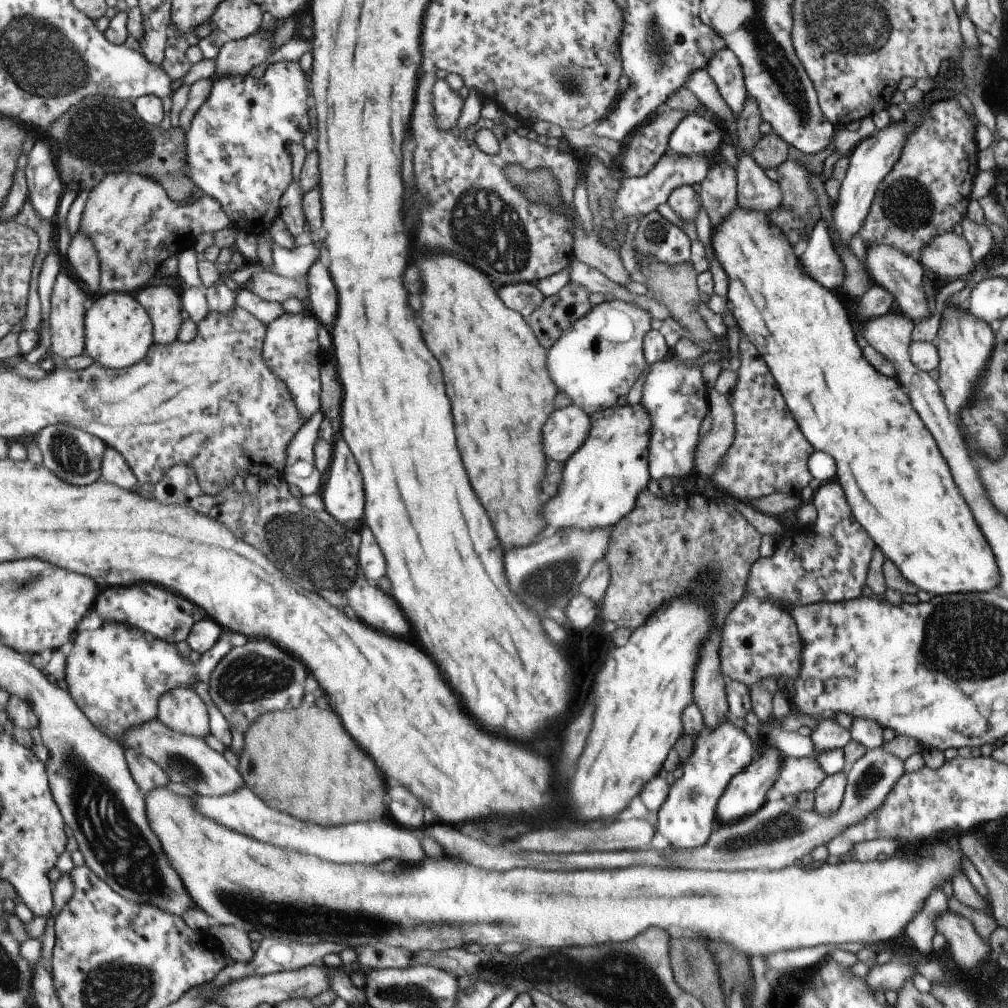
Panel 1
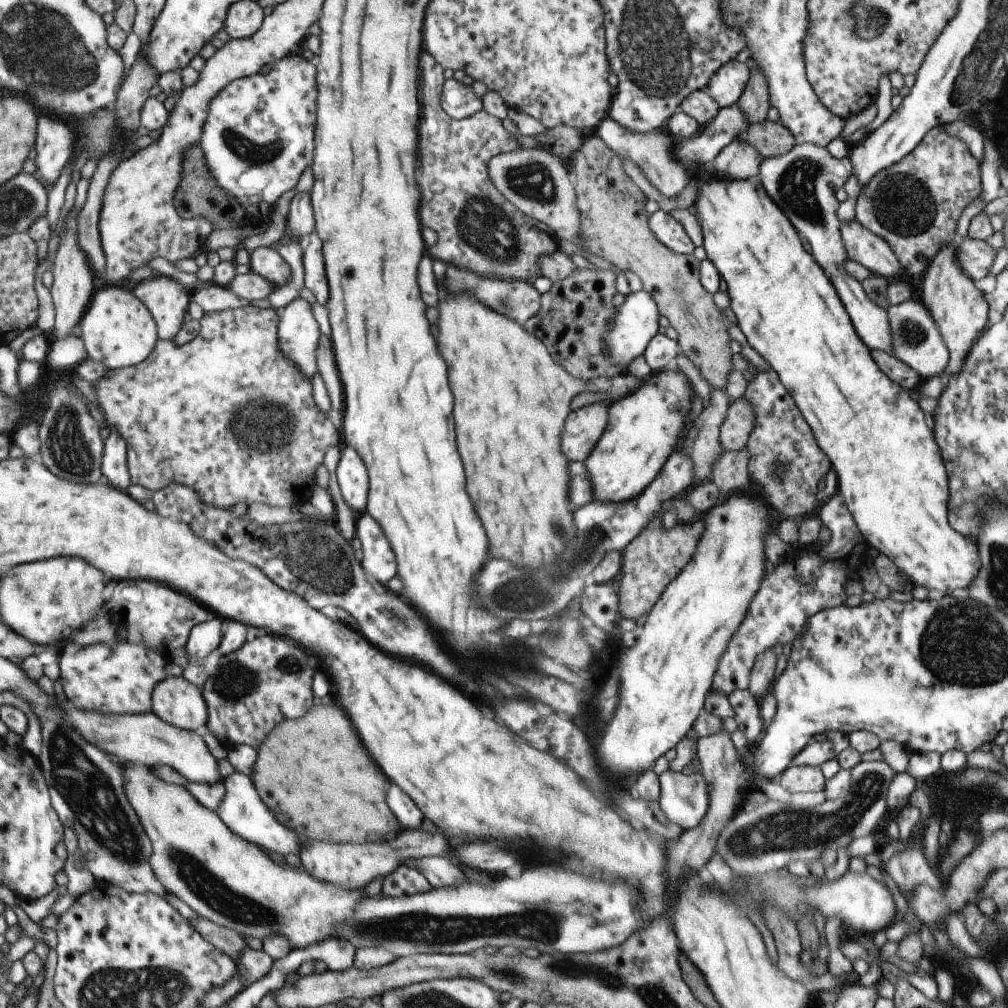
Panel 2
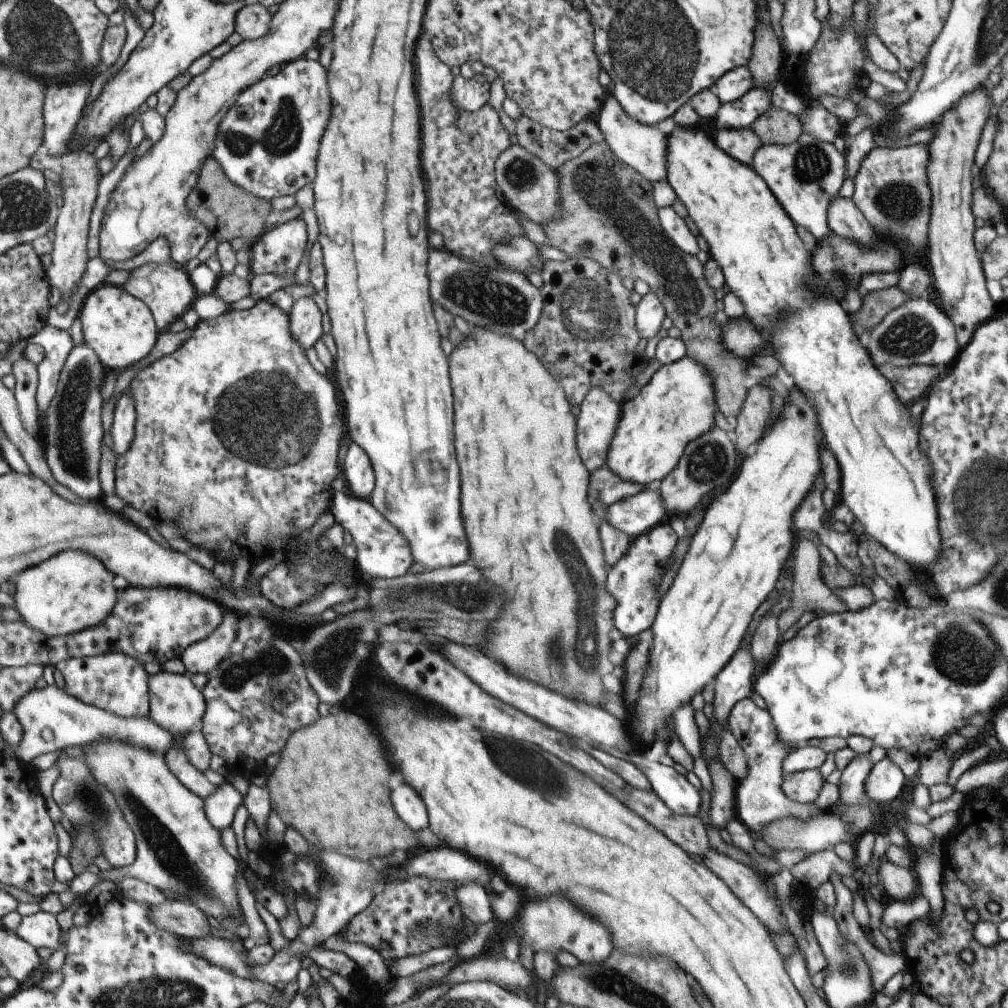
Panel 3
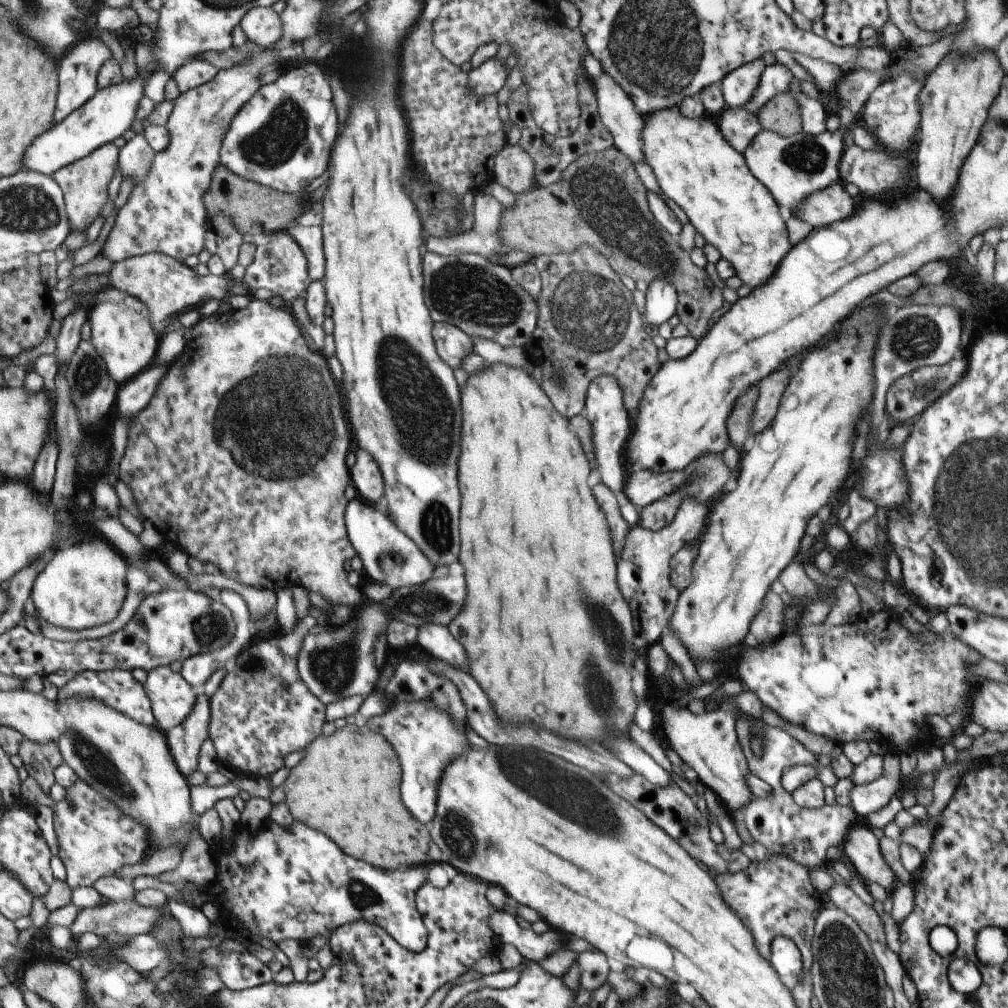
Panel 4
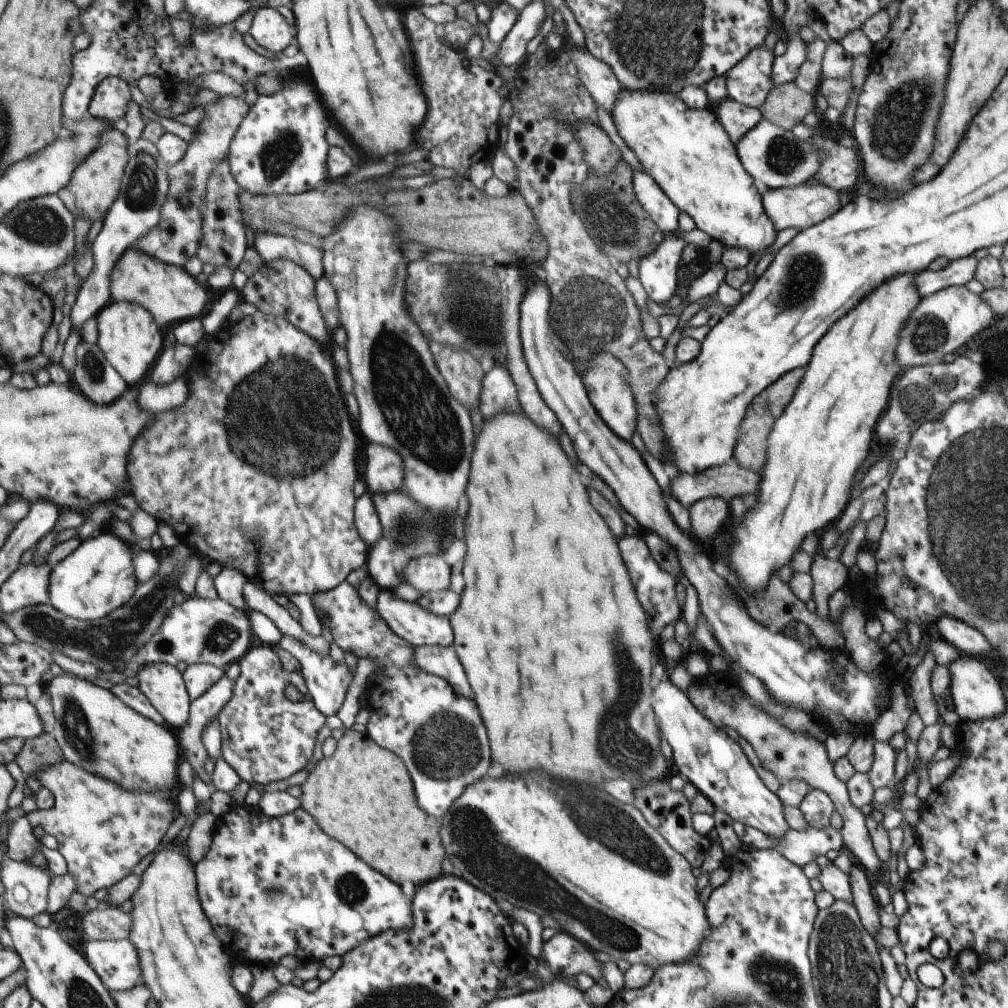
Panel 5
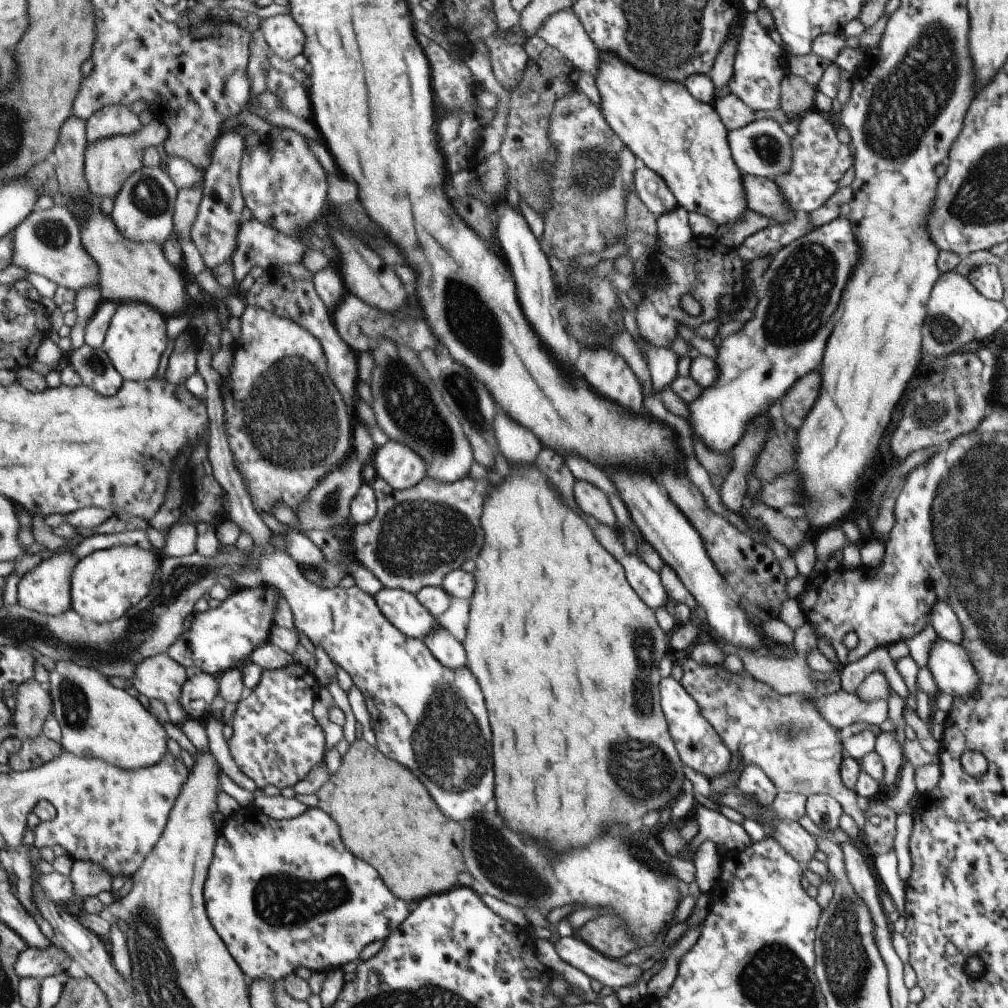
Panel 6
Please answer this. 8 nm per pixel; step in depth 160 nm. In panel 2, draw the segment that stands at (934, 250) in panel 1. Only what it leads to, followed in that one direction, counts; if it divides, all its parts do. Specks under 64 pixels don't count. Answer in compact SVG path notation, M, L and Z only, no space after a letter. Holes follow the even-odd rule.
M963 237L955 242L956 259L972 280L989 274L989 267L997 250L985 241Z

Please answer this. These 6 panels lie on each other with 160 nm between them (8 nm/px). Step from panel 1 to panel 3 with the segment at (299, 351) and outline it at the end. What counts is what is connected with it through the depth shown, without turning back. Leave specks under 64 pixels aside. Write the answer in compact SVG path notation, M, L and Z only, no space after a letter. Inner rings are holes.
M301 297L294 302L290 314L293 336L309 350L323 336L323 314L312 297Z

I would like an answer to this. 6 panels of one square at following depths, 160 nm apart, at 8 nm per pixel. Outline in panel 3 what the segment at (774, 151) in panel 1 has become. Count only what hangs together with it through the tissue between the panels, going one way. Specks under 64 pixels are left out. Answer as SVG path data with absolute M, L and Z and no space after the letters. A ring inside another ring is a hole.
M769 107L750 126L761 143L788 145L802 133L799 118L779 107Z

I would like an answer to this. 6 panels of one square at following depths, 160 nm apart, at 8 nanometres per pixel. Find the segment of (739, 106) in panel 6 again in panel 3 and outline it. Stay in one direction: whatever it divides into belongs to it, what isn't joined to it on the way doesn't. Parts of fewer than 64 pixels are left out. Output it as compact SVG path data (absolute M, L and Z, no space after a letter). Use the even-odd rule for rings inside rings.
M750 127L720 128L713 141L726 155L732 156L737 162L742 162L748 167L751 167L753 153L761 143Z

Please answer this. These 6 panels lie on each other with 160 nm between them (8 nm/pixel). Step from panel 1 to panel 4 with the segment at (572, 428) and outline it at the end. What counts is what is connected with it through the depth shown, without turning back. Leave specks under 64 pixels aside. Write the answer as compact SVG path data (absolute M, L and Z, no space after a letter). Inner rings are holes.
M601 374L587 384L584 399L585 418L593 430L593 448L595 448L597 472L601 476L601 482L615 494L619 506L623 506L627 502L627 498L623 494L623 470L621 470L621 460L619 460L619 450L629 436L628 412L623 410L623 405L621 404L621 390L611 375Z

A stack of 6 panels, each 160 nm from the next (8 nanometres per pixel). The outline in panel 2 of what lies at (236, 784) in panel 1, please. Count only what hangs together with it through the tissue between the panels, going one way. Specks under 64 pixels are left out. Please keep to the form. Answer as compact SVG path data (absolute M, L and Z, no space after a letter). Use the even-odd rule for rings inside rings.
M67 696L60 698L60 704L68 709L68 722L91 744L113 754L123 764L143 763L152 767L172 766L183 773L191 783L220 783L222 778L219 760L207 748L203 733L185 730L164 720L156 713L105 714L77 706Z

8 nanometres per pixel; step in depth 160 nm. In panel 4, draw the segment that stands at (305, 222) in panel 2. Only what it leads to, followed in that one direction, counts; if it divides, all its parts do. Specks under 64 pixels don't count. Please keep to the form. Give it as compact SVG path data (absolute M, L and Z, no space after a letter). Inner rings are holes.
M286 231L278 232L272 241L257 248L253 262L245 268L243 282L248 286L249 291L263 288L275 292L283 298L288 307L295 298L299 296L306 298L308 294L311 284L308 256L303 252L300 244Z

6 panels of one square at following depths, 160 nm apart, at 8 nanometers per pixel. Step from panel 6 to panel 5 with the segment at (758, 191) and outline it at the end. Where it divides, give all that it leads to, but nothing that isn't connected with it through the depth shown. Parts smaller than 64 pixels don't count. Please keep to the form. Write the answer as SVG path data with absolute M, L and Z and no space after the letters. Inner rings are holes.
M801 184L769 189L764 193L760 193L760 199L769 222L772 222L776 232L787 227L798 228L799 230L809 228L825 217L831 216L831 213L839 209L837 191L823 185L807 187Z

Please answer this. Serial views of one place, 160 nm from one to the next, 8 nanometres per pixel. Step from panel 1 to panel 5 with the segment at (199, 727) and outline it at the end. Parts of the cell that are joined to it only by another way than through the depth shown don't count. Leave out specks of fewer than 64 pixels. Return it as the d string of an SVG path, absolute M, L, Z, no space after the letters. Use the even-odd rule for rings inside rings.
M155 663L141 667L139 688L152 700L171 728L182 728L189 722L192 700L184 679L175 665Z

